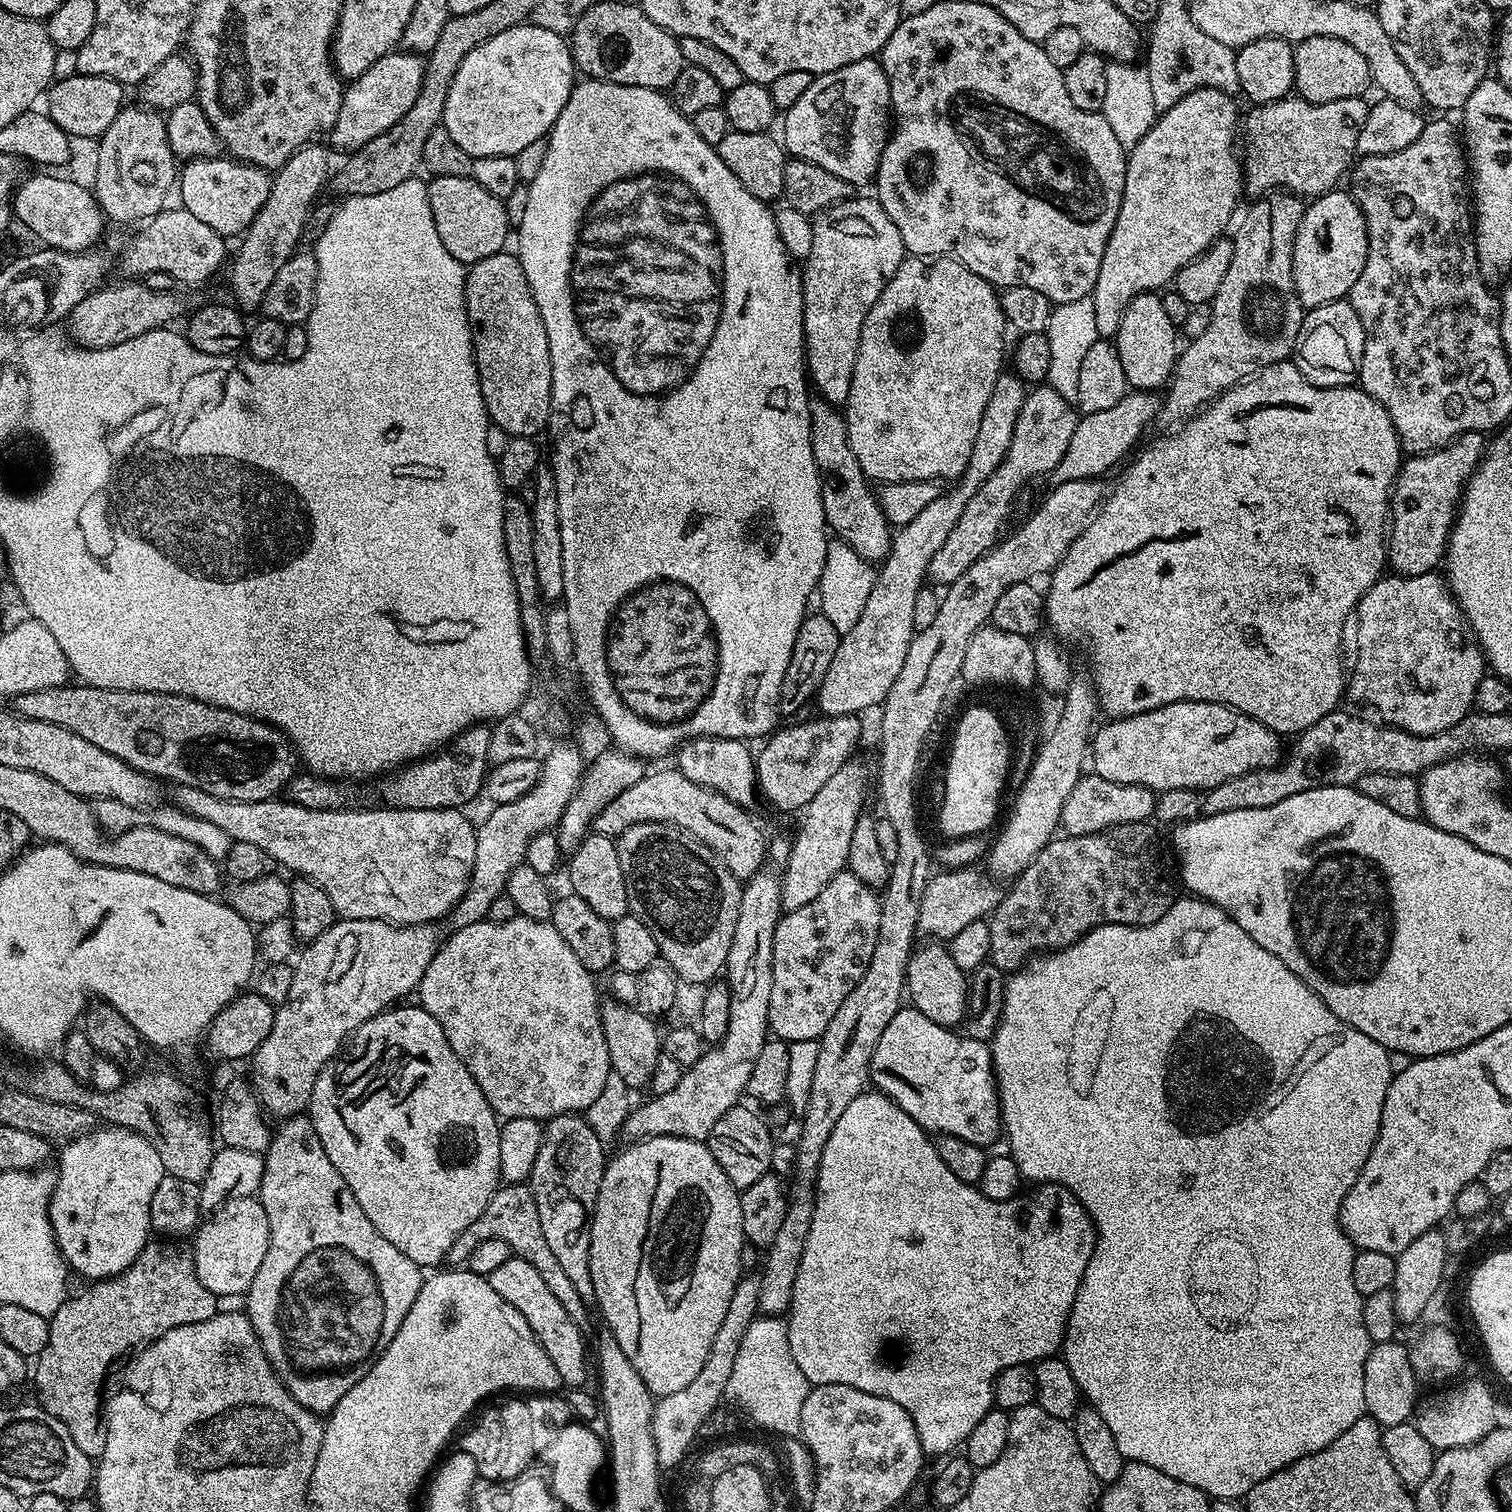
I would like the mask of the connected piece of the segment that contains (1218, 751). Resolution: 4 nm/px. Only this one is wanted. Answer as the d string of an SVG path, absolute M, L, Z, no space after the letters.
M1183 700L1149 712L1140 712L1136 716L1116 718L1108 723L1112 724L1106 725L1101 732L1099 729L1090 744L1090 764L1096 767L1093 769L1108 780L1117 780L1120 784L1140 784L1157 794L1176 794L1184 788L1211 790L1238 774L1259 768L1273 768L1282 760L1281 737L1277 731L1257 720L1255 715L1239 712L1237 708L1229 708L1226 704Z

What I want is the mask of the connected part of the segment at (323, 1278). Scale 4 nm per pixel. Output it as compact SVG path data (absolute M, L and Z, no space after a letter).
M297 1114L287 1117L281 1124L284 1125L280 1129L275 1129L272 1144L264 1156L264 1177L258 1193L260 1205L266 1210L266 1218L270 1222L272 1237L268 1243L266 1258L262 1258L262 1266L258 1266L258 1274L254 1274L254 1282L248 1287L246 1315L249 1322L252 1323L252 1329L256 1331L257 1338L260 1339L260 1345L266 1358L279 1374L288 1393L303 1408L309 1408L310 1411L317 1414L328 1414L346 1398L348 1391L375 1366L376 1360L388 1349L390 1342L398 1334L406 1314L410 1314L410 1306L414 1306L414 1298L418 1298L425 1277L419 1266L410 1262L410 1258L406 1258L406 1254L402 1254L402 1250L398 1250L398 1246L386 1242L386 1238L382 1238L382 1234L378 1234L378 1230L374 1230L374 1222L370 1222L370 1218L366 1218L366 1210L362 1210L362 1206L358 1206L358 1198L354 1198L346 1178L330 1160L330 1154L324 1149L316 1126L311 1119L307 1115Z

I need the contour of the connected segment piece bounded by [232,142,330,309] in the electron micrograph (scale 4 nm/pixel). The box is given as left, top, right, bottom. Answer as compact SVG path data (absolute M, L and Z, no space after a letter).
M317 142L309 143L303 148L299 148L294 155L288 159L284 165L275 173L272 181L272 189L254 222L249 226L248 231L243 233L242 241L244 245L240 248L240 253L236 256L236 261L232 264L232 292L235 303L245 309L263 305L266 290L270 290L270 282L274 282L274 274L278 274L280 267L284 265L287 250L296 250L301 247L300 235L304 232L304 227L308 224L308 215L312 212L312 203L330 180L330 168L328 172L328 152L329 149Z

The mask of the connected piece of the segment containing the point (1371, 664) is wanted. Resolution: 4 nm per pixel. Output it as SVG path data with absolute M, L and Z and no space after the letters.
M1427 572L1417 576L1385 575L1377 580L1374 586L1370 586L1370 590L1365 596L1361 596L1359 604L1356 605L1354 616L1355 619L1360 619L1360 628L1364 631L1364 660L1357 662L1356 673L1353 676L1351 673L1350 679L1347 681L1346 692L1349 697L1352 695L1358 703L1365 704L1368 708L1373 708L1377 712L1375 715L1383 723L1393 728L1401 728L1402 731L1410 734L1418 734L1419 736L1433 736L1439 732L1450 730L1459 720L1463 720L1465 716L1473 711L1478 684L1482 682L1482 678L1486 675L1486 661L1479 643L1471 642L1472 644L1464 644L1464 632L1466 633L1464 611L1460 608L1456 597L1452 595L1452 589L1449 588L1448 581L1443 575L1436 572Z

